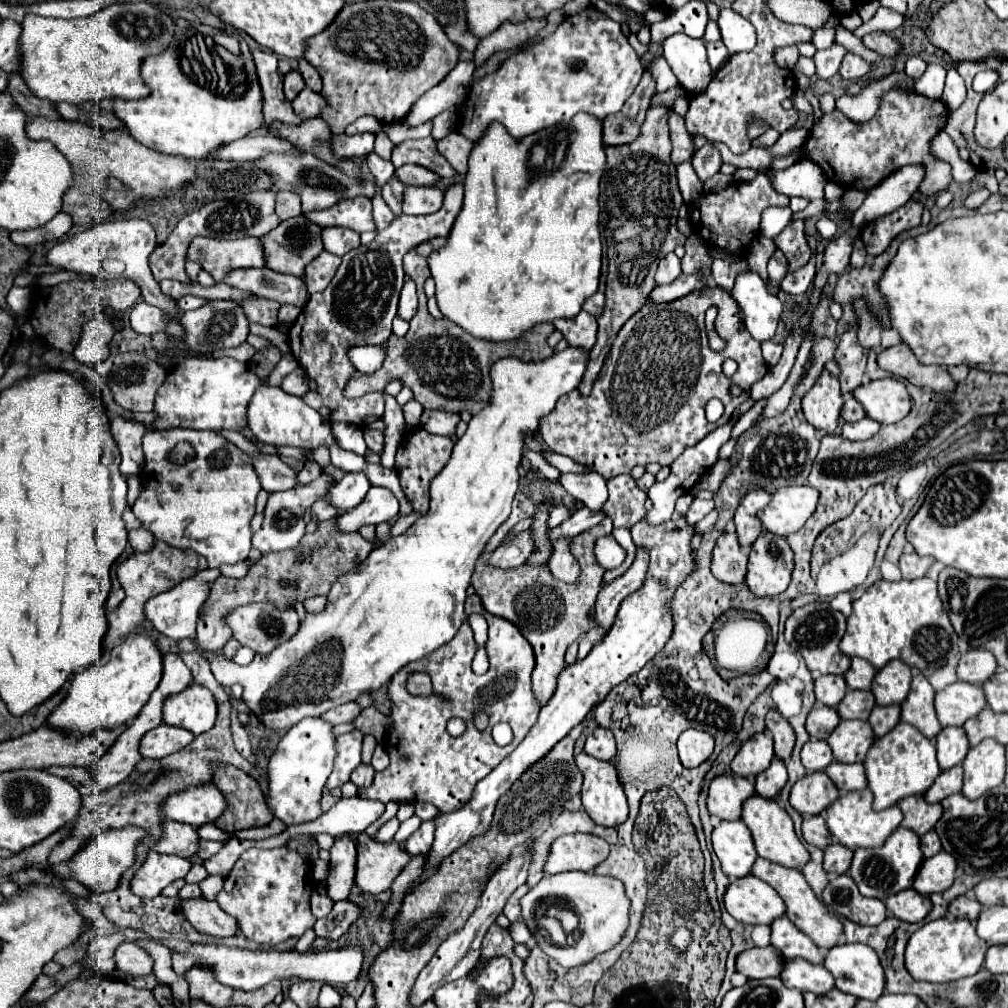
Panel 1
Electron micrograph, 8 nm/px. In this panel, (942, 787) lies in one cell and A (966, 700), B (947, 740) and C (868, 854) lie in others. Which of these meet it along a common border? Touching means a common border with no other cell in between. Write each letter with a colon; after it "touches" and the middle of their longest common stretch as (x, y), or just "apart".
A: apart
B: touches (951, 767)
C: apart

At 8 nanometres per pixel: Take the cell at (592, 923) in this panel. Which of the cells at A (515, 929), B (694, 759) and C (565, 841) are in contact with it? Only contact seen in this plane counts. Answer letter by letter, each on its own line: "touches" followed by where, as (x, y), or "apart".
A: touches (527, 927)
B: apart
C: touches (569, 870)

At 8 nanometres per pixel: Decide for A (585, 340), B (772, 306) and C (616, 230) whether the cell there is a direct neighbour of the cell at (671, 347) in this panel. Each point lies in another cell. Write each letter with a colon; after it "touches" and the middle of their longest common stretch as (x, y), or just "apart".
A: apart
B: touches (743, 319)
C: touches (609, 351)

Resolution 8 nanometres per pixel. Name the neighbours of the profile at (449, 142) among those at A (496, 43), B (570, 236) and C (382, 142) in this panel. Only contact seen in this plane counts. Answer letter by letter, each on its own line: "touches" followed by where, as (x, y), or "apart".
A: apart
B: touches (468, 160)
C: apart

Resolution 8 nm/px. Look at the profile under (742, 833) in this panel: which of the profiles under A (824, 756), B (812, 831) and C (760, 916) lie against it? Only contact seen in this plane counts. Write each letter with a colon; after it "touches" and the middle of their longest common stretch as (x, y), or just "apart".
A: apart
B: apart
C: touches (741, 877)

